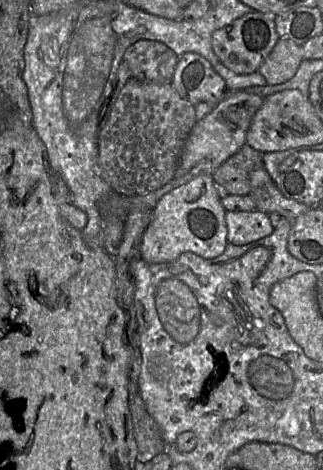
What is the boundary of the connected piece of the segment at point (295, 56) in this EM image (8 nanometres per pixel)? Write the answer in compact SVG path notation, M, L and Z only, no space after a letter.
M279 39L267 59L261 64L258 71L265 77L267 84L277 85L292 79L303 61L302 46L291 40Z

